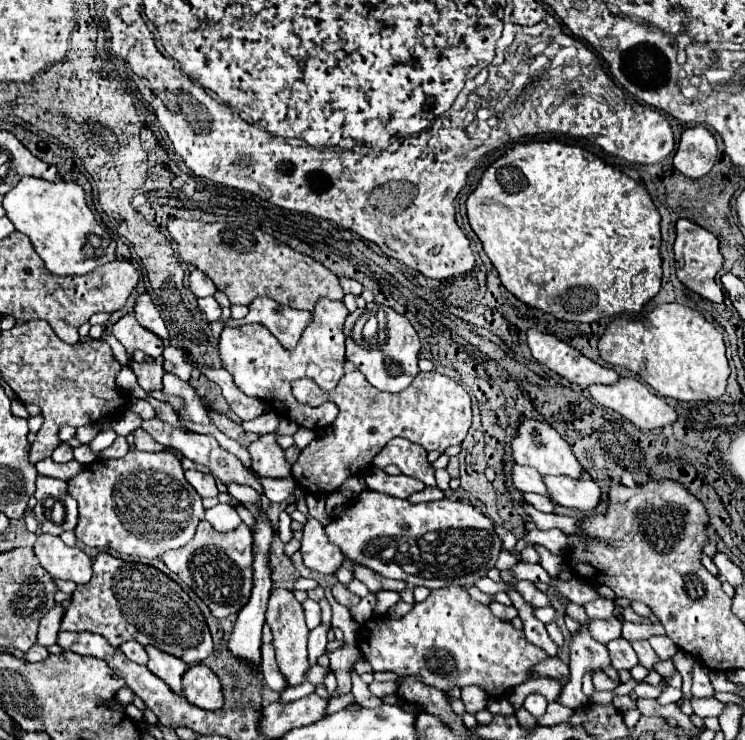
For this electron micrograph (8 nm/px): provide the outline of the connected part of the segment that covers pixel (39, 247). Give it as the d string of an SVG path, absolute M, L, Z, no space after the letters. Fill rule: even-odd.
M23 177L3 199L3 209L17 231L31 239L35 253L53 275L85 275L115 259L115 241L97 223L85 203L85 193L75 183L49 183L37 177Z

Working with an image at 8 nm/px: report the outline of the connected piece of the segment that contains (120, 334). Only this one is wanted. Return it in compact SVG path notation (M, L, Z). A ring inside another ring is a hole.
M127 313L125 317L121 317L115 325L113 325L113 335L119 339L119 343L127 349L127 353L133 351L143 351L145 355L151 357L159 357L165 349L165 343L161 337L153 335L149 329L141 327L135 319L133 313Z

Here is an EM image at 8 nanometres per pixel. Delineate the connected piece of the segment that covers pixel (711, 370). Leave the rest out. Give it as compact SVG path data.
M667 303L653 309L645 319L617 319L613 321L599 339L601 357L611 363L629 369L651 385L659 395L673 397L677 401L715 401L725 393L729 379L729 361L725 357L723 335L701 317L701 313L679 305Z

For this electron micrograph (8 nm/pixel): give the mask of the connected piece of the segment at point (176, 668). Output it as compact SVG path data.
M147 645L145 649L149 653L149 663L147 663L149 671L155 673L159 679L163 679L175 693L181 693L181 675L187 671L187 665L179 657L167 655L157 647Z

